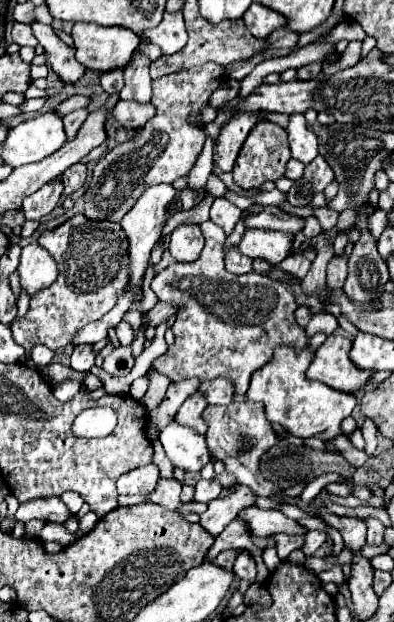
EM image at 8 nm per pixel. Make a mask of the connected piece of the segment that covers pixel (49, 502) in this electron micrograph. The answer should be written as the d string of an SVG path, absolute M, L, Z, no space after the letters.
M56 496L34 498L34 500L28 500L28 502L22 502L18 512L16 512L18 522L28 522L32 518L44 518L44 520L62 524L68 516L70 516L68 508Z

